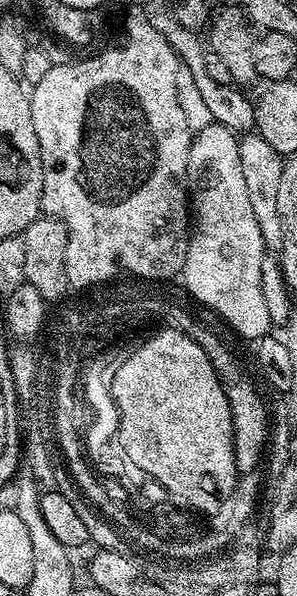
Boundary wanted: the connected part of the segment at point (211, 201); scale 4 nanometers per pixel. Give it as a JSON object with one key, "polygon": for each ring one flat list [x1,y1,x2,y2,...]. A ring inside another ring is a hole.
{"polygon":[[215,122,207,125,207,129,196,132,191,153,187,157,185,182,191,196,191,234,183,272,185,287,203,306,210,307,219,318,226,319,243,338,259,340,271,331,267,304,263,301,263,289,259,286,259,273,263,269,267,248,263,233,259,233,259,221,255,221,255,212,247,198,238,136]]}

